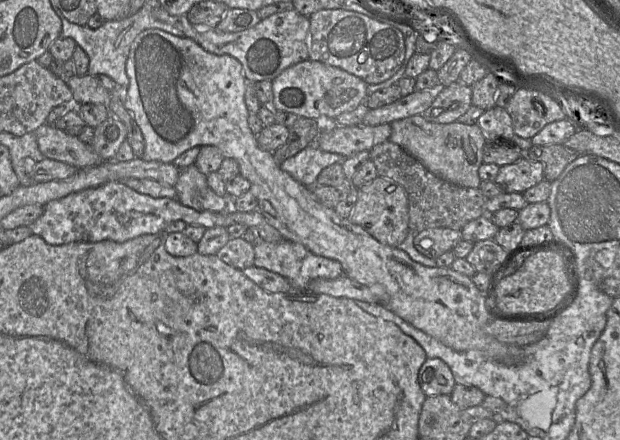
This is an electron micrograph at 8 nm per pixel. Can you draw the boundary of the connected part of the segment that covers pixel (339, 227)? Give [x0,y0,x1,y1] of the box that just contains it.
[123,29,523,363]

